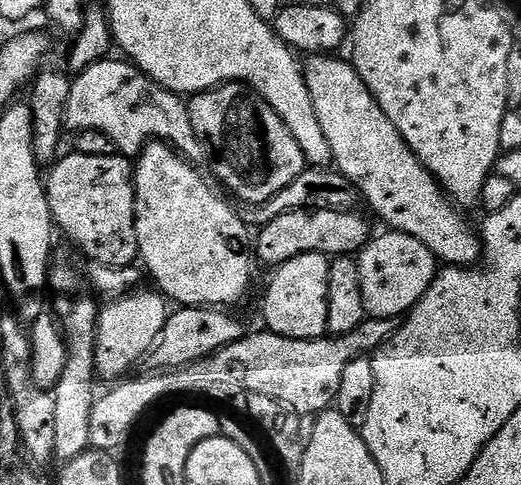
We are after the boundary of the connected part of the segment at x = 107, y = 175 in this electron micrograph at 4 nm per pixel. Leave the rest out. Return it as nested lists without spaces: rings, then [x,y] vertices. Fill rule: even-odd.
[[[73,151],[71,155],[61,155],[51,165],[52,173],[47,173],[46,176],[53,225],[59,231],[61,228],[68,236],[76,236],[77,246],[92,259],[93,265],[105,264],[111,268],[133,267],[140,254],[136,233],[136,178],[133,161],[123,154],[91,156]]]

